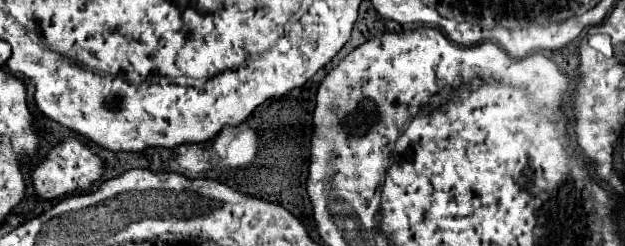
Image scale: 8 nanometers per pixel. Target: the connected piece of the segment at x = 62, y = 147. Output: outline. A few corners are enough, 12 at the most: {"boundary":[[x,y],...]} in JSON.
{"boundary":[[65,139],[33,169],[35,193],[59,199],[87,189],[103,161]]}

